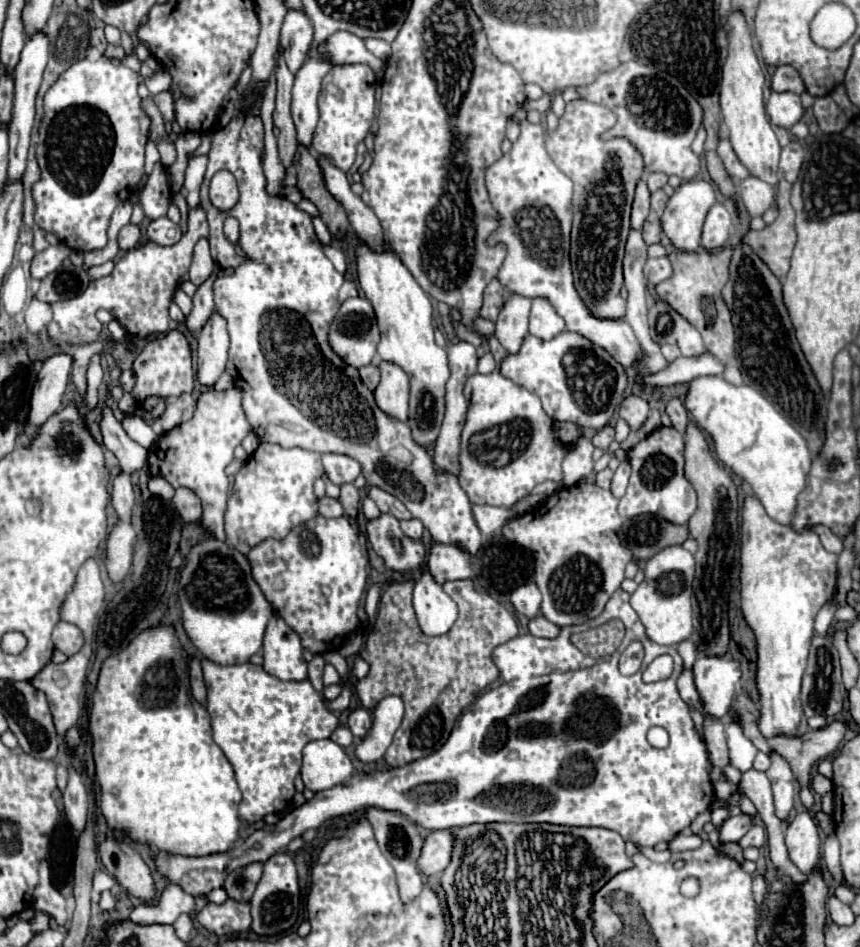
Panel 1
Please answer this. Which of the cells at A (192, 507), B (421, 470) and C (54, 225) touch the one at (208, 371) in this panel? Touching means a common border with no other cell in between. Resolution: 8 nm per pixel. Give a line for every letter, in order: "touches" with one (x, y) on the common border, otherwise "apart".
A: apart
B: touches (228, 335)
C: apart

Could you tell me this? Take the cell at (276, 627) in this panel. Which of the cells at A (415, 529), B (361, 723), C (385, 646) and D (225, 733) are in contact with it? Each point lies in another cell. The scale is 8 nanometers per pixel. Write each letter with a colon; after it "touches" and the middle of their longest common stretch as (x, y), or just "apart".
A: apart
B: apart
C: apart
D: touches (281, 679)

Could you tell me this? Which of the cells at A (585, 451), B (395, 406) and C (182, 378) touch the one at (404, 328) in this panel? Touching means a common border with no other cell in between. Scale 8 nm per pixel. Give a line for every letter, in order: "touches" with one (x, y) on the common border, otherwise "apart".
A: apart
B: touches (408, 377)
C: apart

